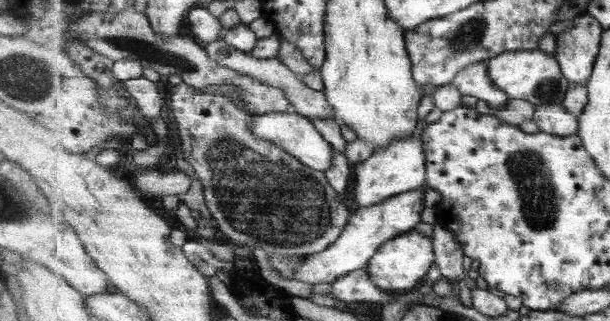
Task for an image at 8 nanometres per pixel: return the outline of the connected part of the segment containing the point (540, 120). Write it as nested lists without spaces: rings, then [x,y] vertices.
[[[542,105],[536,107],[533,120],[539,132],[569,137],[579,134],[579,118],[568,113],[564,105]]]

